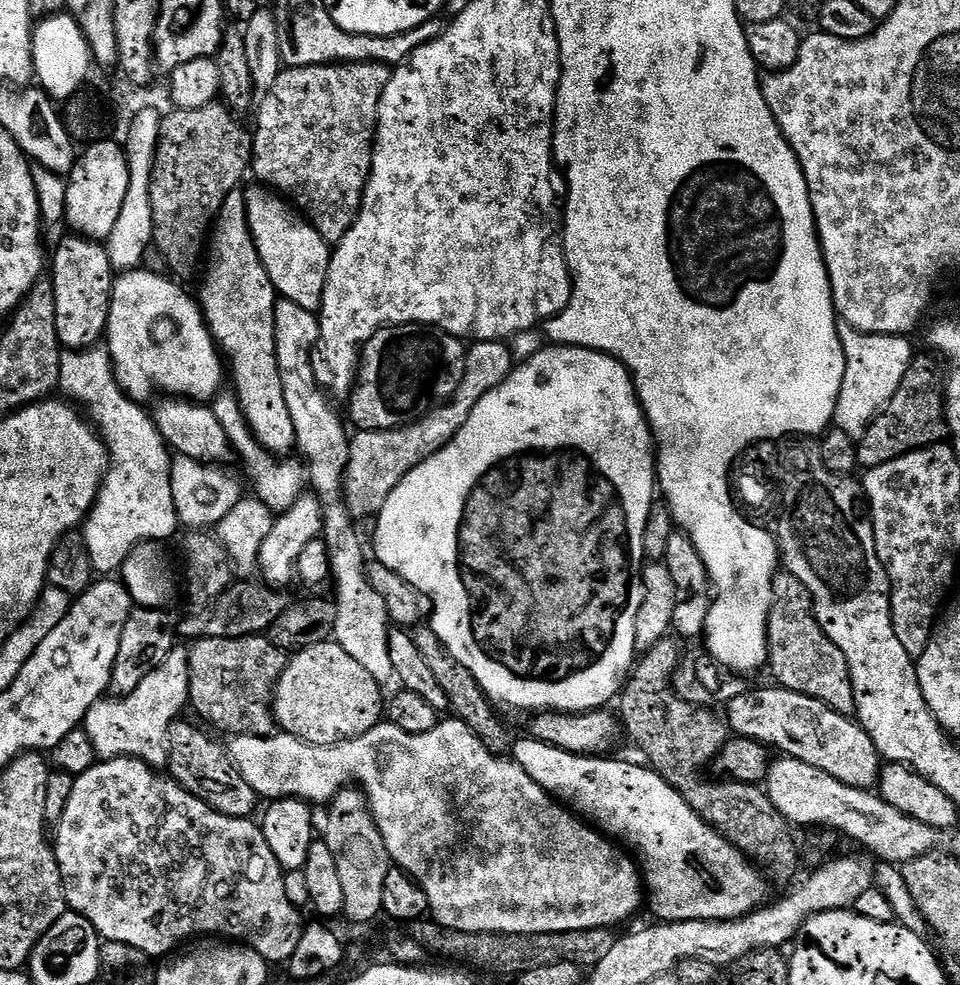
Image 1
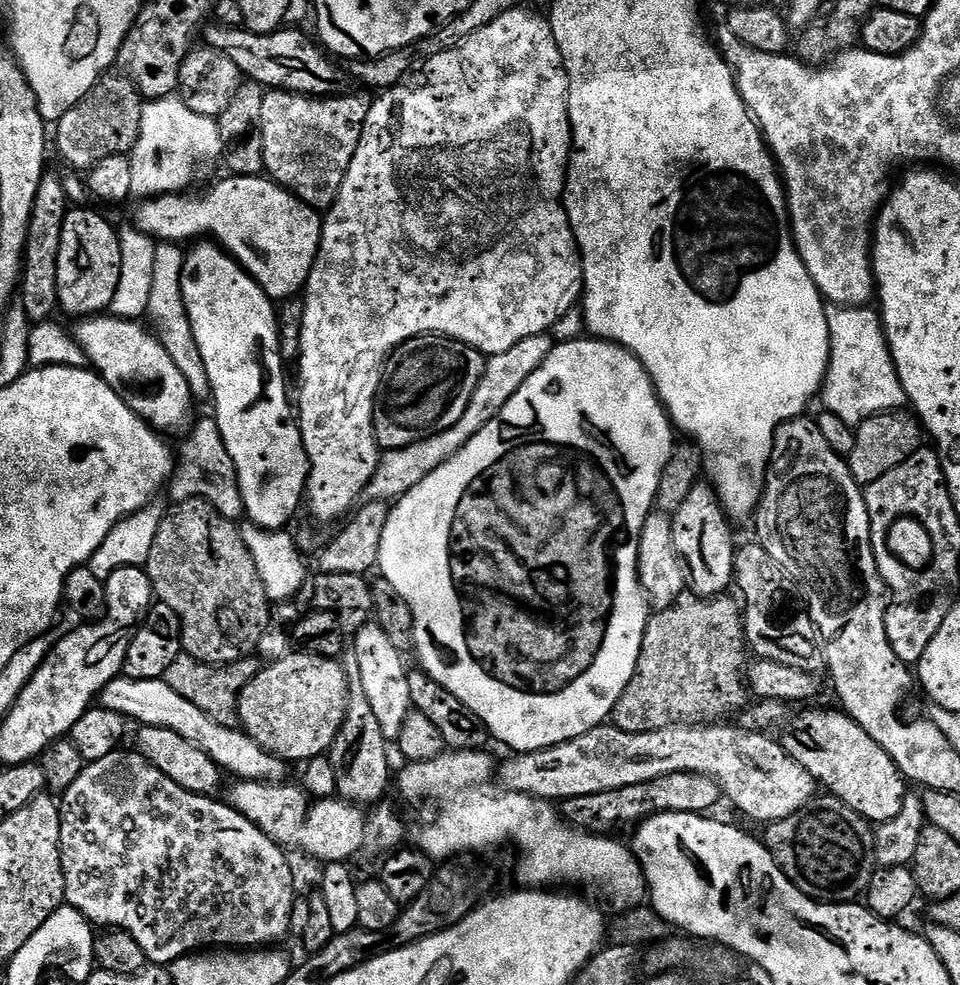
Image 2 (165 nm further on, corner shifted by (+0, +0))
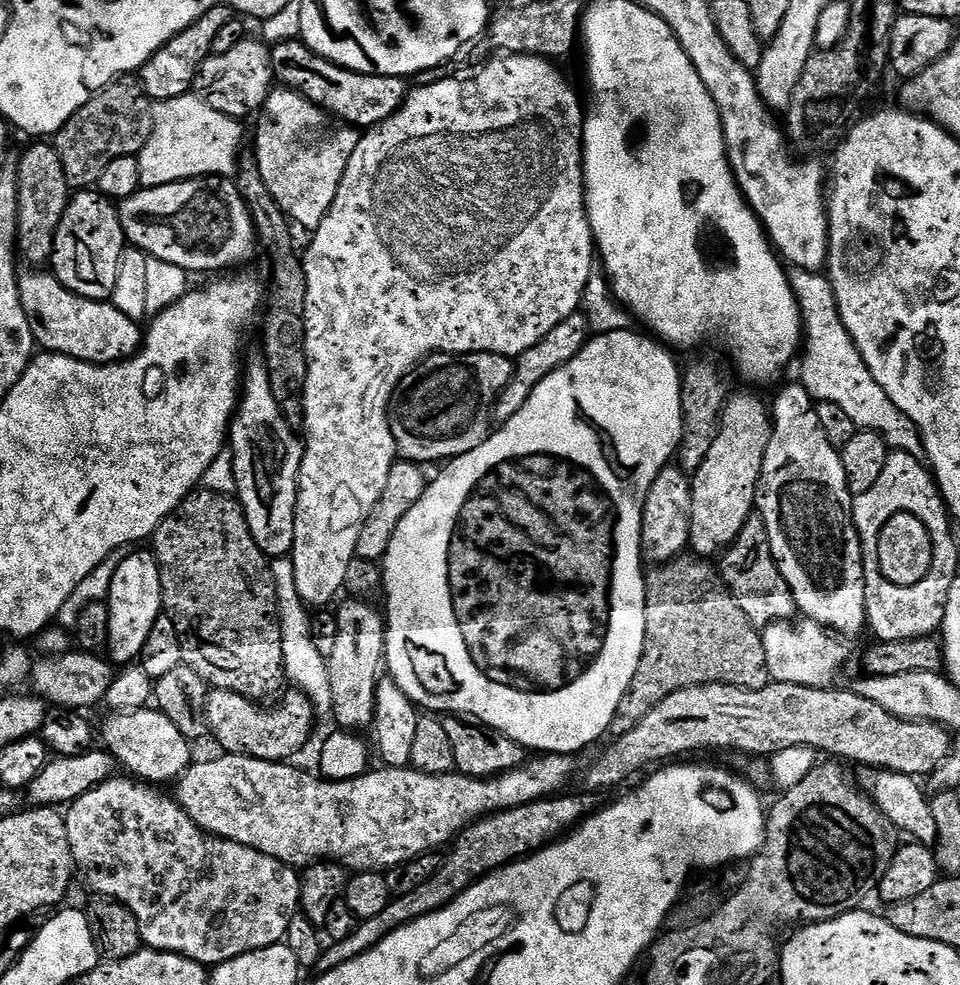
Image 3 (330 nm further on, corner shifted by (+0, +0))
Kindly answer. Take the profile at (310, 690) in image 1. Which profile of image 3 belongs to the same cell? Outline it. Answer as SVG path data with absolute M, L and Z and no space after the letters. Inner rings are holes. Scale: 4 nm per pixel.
M221 688L209 691L208 705L204 711L207 727L210 732L212 728L225 753L253 756L259 760L291 761L296 758L292 756L298 755L307 746L308 739L312 736L312 723L318 719L318 713L306 693L291 691L285 691L282 699L276 702L281 704L273 703L271 706Z

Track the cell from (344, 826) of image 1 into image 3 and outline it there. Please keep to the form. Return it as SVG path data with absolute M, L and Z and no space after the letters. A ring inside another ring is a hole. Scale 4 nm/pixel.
M348 598L341 608L335 609L338 618L338 643L334 654L326 659L330 670L330 692L332 694L331 715L341 729L371 729L376 719L376 691L386 668L384 647L386 646L386 620L376 608L363 604L363 599Z

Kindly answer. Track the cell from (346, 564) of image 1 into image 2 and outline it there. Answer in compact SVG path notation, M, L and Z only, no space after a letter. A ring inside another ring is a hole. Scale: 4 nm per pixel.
M368 622L365 628L360 628L356 632L356 641L351 641L351 651L355 652L358 658L358 674L362 682L362 690L366 694L366 698L370 701L370 706L374 709L374 714L379 723L382 734L390 742L395 742L398 734L402 732L402 722L406 720L406 714L413 711L410 702L410 684L408 682L409 665L404 665L401 649L394 646L394 642L390 642L390 638L386 638L386 634L382 634L382 630L374 622Z

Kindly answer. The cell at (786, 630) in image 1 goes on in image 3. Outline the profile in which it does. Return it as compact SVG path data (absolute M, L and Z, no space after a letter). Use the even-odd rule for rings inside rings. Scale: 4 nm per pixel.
M758 514L749 518L736 541L719 557L718 571L734 602L742 606L742 614L746 614L746 618L750 618L757 629L763 630L770 624L777 624L779 620L792 620L797 615L796 599L790 586L786 586L786 578L782 578L778 570L770 550L766 522Z

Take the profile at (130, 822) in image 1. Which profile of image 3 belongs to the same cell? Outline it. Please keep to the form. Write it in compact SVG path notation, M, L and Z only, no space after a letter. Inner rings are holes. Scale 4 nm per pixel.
M117 774L112 777L112 779L102 782L94 790L90 790L86 794L82 794L82 798L78 798L74 803L67 805L66 815L64 816L64 821L66 822L66 830L68 831L68 837L70 838L70 850L72 851L72 862L75 868L75 871L78 873L79 879L80 876L82 879L88 883L88 888L92 891L92 894L95 894L100 898L107 898L110 900L117 900L119 904L124 904L129 910L134 914L134 918L138 918L138 930L140 931L140 939L145 945L149 948L157 948L160 952L173 952L179 956L185 956L190 958L194 962L203 964L205 966L215 966L226 962L227 960L233 960L238 958L242 954L247 952L253 952L254 950L262 950L266 946L274 946L275 944L281 943L287 937L288 927L290 922L297 916L300 912L300 872L297 869L291 868L289 864L283 864L278 862L278 858L270 858L270 854L262 854L258 850L254 850L250 846L242 846L238 842L232 842L221 836L211 836L210 833L202 831L192 819L187 816L187 814L180 809L179 804L176 803L175 799L171 795L163 796L161 789L159 787L153 786L147 782L137 782L135 779L129 778L124 774Z

